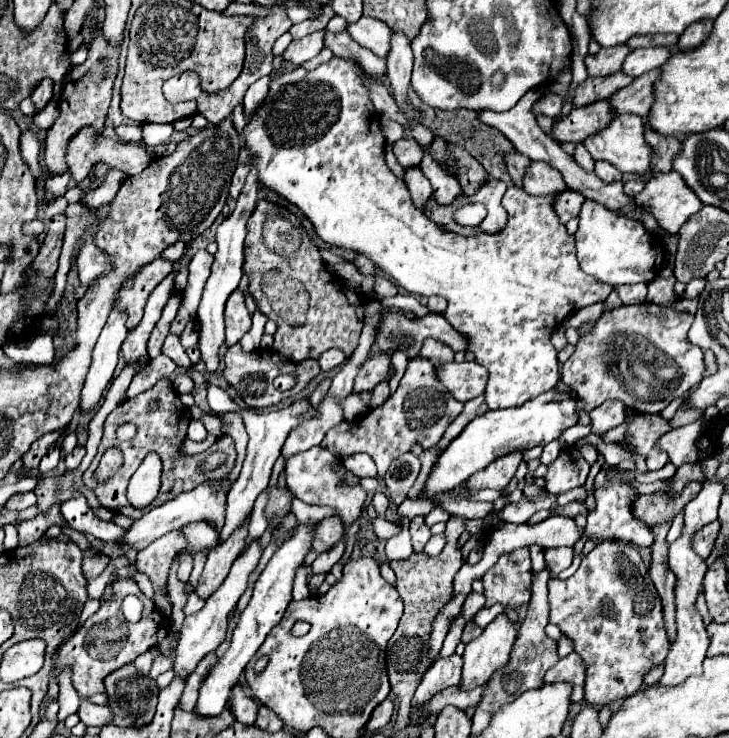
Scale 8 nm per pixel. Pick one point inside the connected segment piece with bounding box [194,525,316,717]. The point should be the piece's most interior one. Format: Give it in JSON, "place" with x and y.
{"place":[273,591]}

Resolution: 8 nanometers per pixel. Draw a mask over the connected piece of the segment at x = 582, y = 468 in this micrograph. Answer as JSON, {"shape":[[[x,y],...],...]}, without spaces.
{"shape":[[[574,445],[562,447],[558,459],[548,465],[548,471],[544,475],[546,491],[558,495],[576,489],[586,483],[588,473],[590,473],[590,465],[584,457],[580,457],[578,449]]]}

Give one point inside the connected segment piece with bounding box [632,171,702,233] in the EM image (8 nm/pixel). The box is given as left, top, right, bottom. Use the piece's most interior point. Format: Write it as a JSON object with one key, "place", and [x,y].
{"place":[667,197]}

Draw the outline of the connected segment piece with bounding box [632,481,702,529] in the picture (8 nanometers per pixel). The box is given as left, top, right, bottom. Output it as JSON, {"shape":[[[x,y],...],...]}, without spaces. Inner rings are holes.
{"shape":[[[690,481],[678,495],[674,497],[662,497],[660,493],[652,493],[652,495],[638,495],[632,501],[632,513],[650,529],[658,523],[668,523],[672,521],[686,503],[690,503],[698,491],[702,489],[702,485],[698,481]]]}

